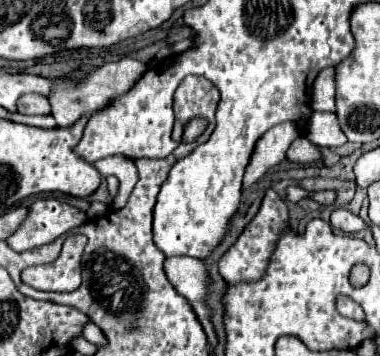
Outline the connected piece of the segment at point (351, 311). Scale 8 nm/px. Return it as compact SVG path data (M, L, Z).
M340 295L340 299L336 299L336 309L340 311L340 315L352 317L352 319L360 319L364 323L364 311L362 311L362 307L356 301L348 299L346 295Z

